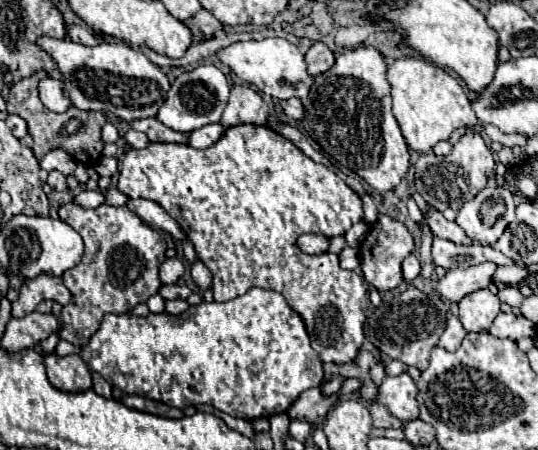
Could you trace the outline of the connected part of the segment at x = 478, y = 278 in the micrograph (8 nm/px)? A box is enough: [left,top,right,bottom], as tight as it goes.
[437,263,497,301]

